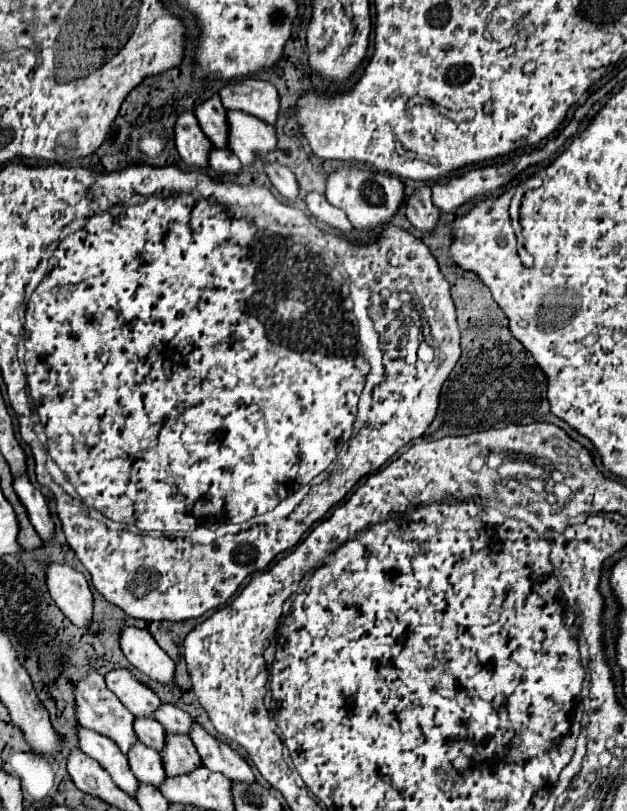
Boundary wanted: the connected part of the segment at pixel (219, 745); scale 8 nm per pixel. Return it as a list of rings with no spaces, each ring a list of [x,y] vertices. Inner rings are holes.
[[[193,723],[189,737],[201,757],[203,767],[211,771],[219,771],[227,775],[227,779],[231,781],[245,781],[245,783],[255,781],[253,771],[247,765],[247,761],[237,751],[233,751],[227,743],[209,735],[199,723]]]

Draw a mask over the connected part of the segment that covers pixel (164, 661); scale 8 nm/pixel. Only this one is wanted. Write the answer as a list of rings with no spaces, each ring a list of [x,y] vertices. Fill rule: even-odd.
[[[121,627],[119,645],[129,663],[149,679],[157,679],[161,683],[169,683],[173,679],[175,663],[157,645],[157,641],[151,637],[147,629]]]

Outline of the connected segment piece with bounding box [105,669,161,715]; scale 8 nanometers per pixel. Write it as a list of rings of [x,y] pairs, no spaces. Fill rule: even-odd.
[[[127,669],[109,671],[105,675],[105,683],[133,715],[153,715],[153,711],[161,705],[159,697]]]

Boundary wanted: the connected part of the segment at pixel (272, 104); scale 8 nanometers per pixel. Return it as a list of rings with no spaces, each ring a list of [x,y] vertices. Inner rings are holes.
[[[247,77],[243,81],[223,85],[219,89],[219,95],[227,109],[245,111],[271,125],[277,119],[279,95],[277,95],[277,89],[269,81]]]

